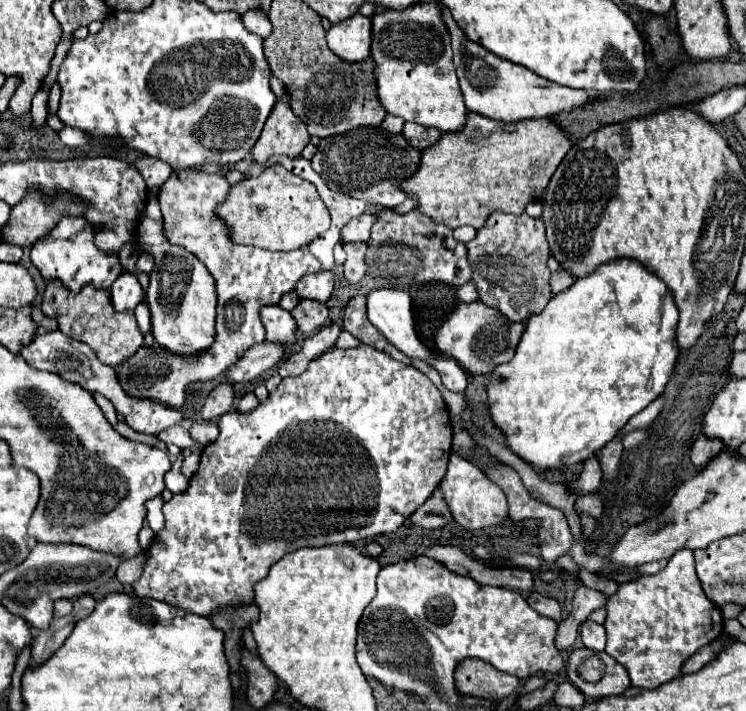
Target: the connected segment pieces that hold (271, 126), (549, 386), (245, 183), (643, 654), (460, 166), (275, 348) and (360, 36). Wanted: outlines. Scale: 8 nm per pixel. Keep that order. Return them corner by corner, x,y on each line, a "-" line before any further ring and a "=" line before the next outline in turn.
277,99
251,155
255,161
267,161
271,155
281,153
297,157
307,143
309,133
305,129
305,123
289,109
285,101
=
619,257
615,261
607,261
605,265
599,265
587,277
575,279
575,283
569,289
565,289
565,291
557,293
555,297
551,297
551,301
547,303
547,307
541,313
533,313
529,317
527,329
525,329
525,333
523,333
523,337
517,345
517,353
515,353
513,361
509,361
505,365
497,365
489,385
487,385
489,413
495,421
495,425
505,431
509,449
515,455
519,455
521,459
525,459
527,463
537,465
539,469
571,467
575,463
583,463
585,459
593,457
595,451
601,449
603,445
607,445
635,413
643,411
657,395
661,395
665,385
673,377
673,369
675,369
677,357
679,357
679,347
677,347
677,341
675,341
677,321
679,321
679,309
675,305
673,293
667,289
667,285
659,277
655,277
653,271
649,271
645,265
641,265
641,261
635,261
631,257
=
279,163
269,165
257,177
247,177
229,187
227,199
219,203
215,211
229,227
233,243
271,251
305,249
315,237
329,229
329,211
315,185
293,175
=
689,549
677,551
663,571
621,583
605,609
605,653
619,661
627,669
631,685
641,689
657,689
657,685
681,677
683,663
723,633
721,609
707,599
=
469,111
467,123
459,131
443,133
435,145
423,151
421,167
417,175
405,181
403,189
413,199
419,201
419,211
425,213
427,217
433,217
433,221
445,223
453,229
463,225
481,229
487,223
487,217
491,213
503,211
503,213
521,215
527,203
537,201
545,191
549,177
555,173
557,165
561,163
561,159
569,149
571,145
569,141
565,141
565,135
561,133
561,129
553,129
553,125
549,125
549,121
545,119
505,123
505,121
493,121
489,117
=
263,341
259,345
253,345
251,349
247,349
241,357
241,361
237,365
233,365
233,369
229,369
225,375
231,383
245,383
245,381
253,381
259,373
275,367
279,361
283,361
285,357
285,345
281,343
271,343
271,341
=
357,13
357,17
331,25
327,31
327,45
345,61
367,59
371,45
371,19

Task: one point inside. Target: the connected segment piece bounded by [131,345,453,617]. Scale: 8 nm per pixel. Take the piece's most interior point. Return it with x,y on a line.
350,449

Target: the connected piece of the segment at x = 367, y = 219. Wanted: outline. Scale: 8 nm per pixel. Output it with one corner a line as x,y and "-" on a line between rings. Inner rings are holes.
363,213
357,219
351,219
343,229
341,229
341,239
343,243
353,243
353,241
369,241
371,225
375,221
375,215

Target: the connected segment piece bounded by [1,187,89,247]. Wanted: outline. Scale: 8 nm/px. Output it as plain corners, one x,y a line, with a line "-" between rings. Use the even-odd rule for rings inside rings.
37,187
29,189
29,193
25,193
23,201
17,203
11,209
11,217
9,217
9,221
1,229
1,235
3,235
3,239
7,243
17,245
17,247
31,247
35,241
45,237
57,225
59,219
63,219
63,217
83,217
87,207
89,207
83,199
79,199
75,195
69,197
69,193
63,193
63,191
57,193
57,197
51,199
51,201
45,201
41,197
45,197
45,195

